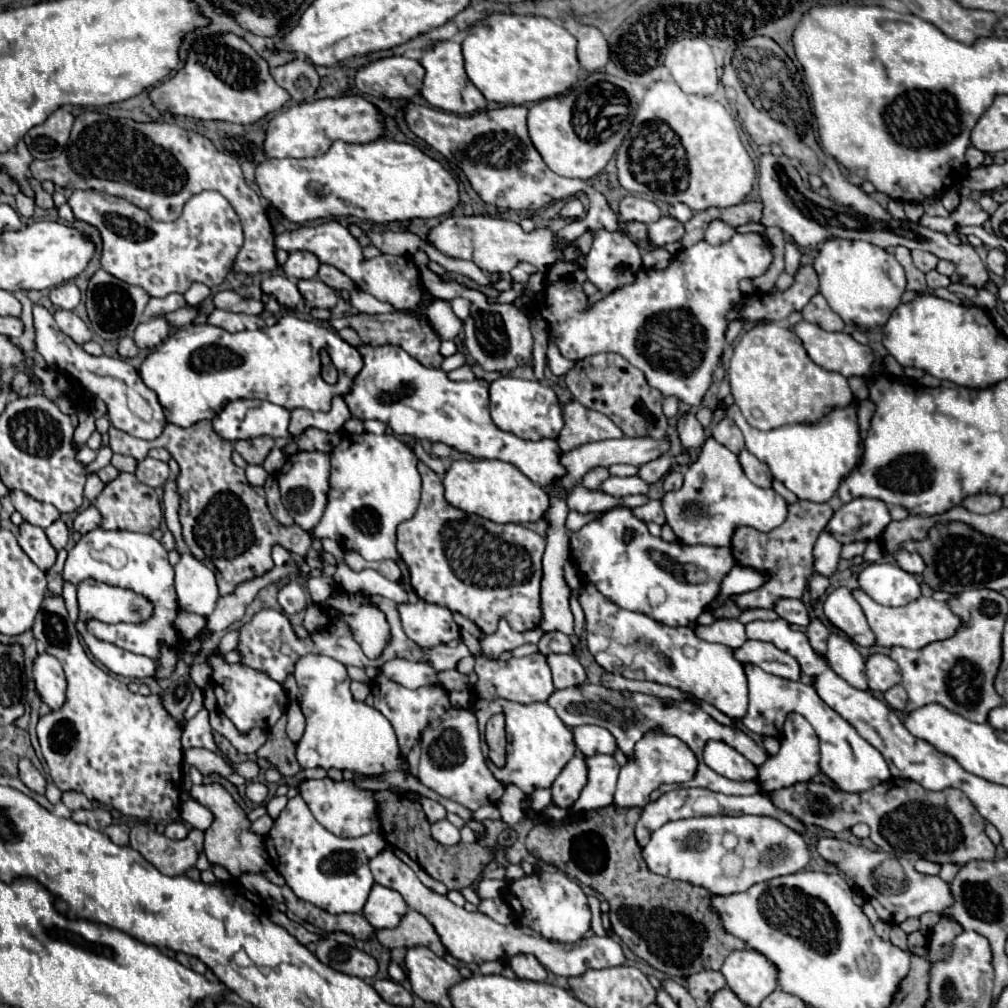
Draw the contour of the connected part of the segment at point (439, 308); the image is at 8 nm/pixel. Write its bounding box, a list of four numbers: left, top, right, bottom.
[429,299,461,339]

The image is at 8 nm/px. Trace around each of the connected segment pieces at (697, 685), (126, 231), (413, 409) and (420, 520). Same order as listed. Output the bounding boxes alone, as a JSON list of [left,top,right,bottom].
[[577,583,747,719],[67,191,243,297],[345,345,565,487],[397,461,545,635]]

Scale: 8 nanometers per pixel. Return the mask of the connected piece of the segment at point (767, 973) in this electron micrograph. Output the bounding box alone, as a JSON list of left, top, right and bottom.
[721,949,777,1007]

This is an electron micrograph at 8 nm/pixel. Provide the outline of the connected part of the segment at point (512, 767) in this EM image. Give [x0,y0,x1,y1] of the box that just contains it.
[473,701,575,795]

